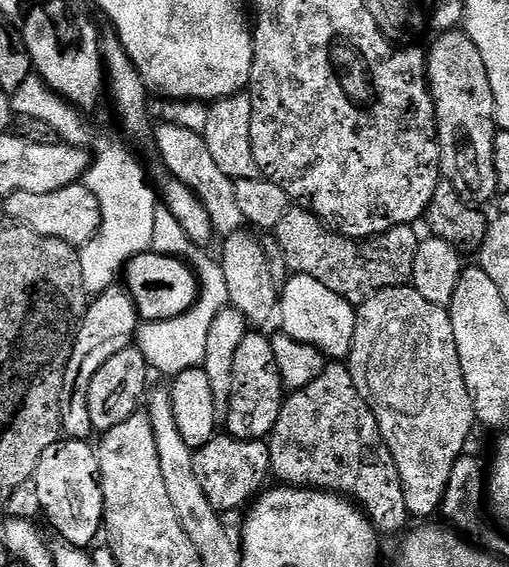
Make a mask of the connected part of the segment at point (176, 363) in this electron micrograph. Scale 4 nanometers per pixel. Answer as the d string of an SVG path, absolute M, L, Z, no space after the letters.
M212 269L208 280L203 280L202 295L208 300L197 302L184 315L178 315L173 319L163 319L153 323L141 322L136 328L134 336L135 350L140 351L145 363L153 372L161 371L167 377L175 377L192 367L200 367L205 362L207 333L210 322L218 312L218 305L228 303L228 294L224 278L219 269Z

